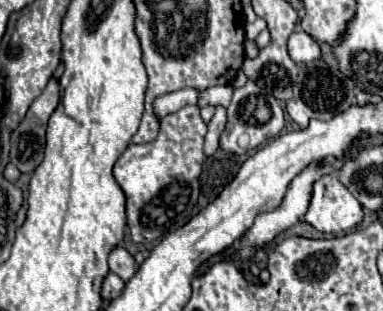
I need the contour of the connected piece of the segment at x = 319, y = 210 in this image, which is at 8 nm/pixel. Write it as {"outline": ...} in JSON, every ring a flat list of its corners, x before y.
{"outline":[[326,174,314,182,310,206,302,220,324,234,340,234,356,228,362,218,360,202,334,174]]}

